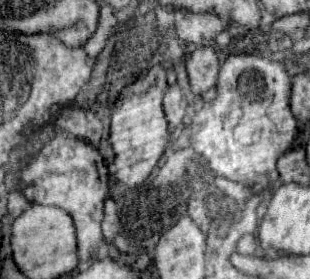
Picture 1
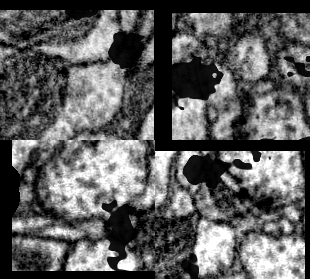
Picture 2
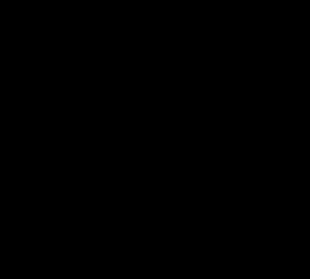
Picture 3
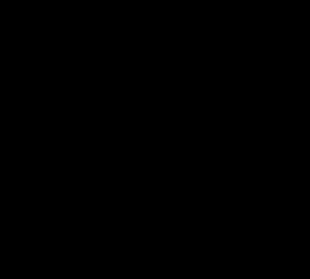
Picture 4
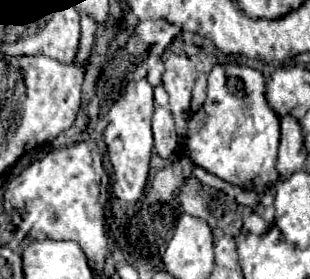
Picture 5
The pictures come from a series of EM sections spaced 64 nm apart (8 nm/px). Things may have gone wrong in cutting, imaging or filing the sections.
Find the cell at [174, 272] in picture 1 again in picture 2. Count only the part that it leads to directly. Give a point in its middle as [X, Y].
[214, 249]

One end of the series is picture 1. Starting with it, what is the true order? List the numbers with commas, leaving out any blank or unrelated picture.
1, 5, 2

